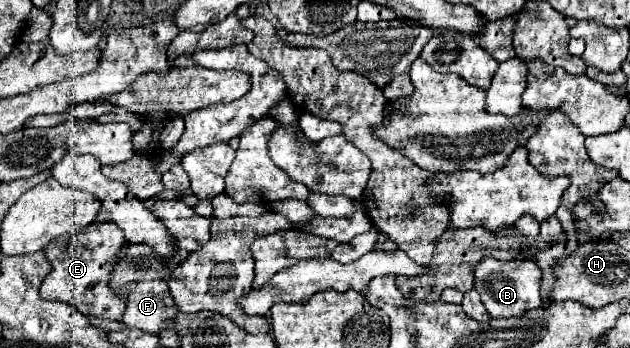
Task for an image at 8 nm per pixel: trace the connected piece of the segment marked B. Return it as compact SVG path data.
M484 256L474 268L474 290L480 294L486 310L492 318L512 318L522 316L522 312L540 308L540 280L542 270L534 260L496 260L494 256Z

